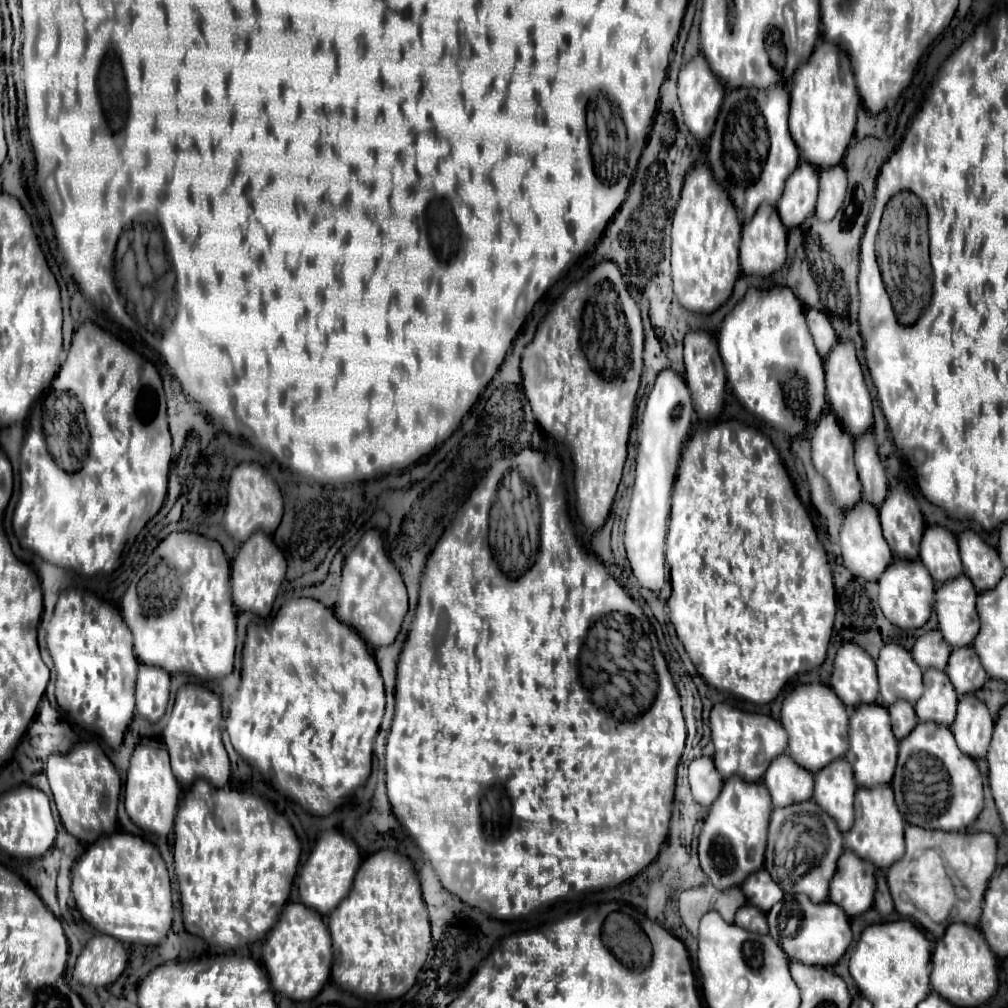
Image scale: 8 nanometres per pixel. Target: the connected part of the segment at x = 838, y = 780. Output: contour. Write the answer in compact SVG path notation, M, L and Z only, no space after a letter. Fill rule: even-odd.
M845 760L825 766L825 770L815 774L813 800L825 810L845 834L853 826L853 796L855 796L853 770Z

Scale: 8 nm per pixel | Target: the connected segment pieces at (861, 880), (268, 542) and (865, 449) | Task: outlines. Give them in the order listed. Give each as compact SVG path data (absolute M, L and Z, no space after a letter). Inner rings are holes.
M845 850L837 862L837 872L831 880L829 900L843 908L847 916L859 916L873 906L875 866L861 860L851 850Z
M265 532L253 534L253 538L249 538L249 542L245 542L241 546L235 560L231 562L231 600L233 600L233 606L241 612L269 616L273 602L275 602L275 596L279 592L279 586L285 578L285 570L287 570L287 562L283 558L281 550L277 550L277 546L273 544L273 540Z
M869 430L865 438L859 438L855 444L855 462L857 462L857 474L863 484L863 500L867 500L873 506L881 506L881 502L887 496L887 474L881 466L875 436Z

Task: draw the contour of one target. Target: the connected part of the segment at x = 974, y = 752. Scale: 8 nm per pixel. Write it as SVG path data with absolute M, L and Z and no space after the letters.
M965 694L965 698L959 698L951 732L965 756L971 756L973 760L985 758L993 729L994 720L987 706L977 700L975 694Z

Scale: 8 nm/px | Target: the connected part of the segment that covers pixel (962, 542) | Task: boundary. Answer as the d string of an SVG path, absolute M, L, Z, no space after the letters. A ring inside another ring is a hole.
M965 530L959 536L959 552L965 576L973 582L979 594L995 588L1003 578L1005 568L1001 566L1001 558L997 558L997 550L985 544L973 530Z

